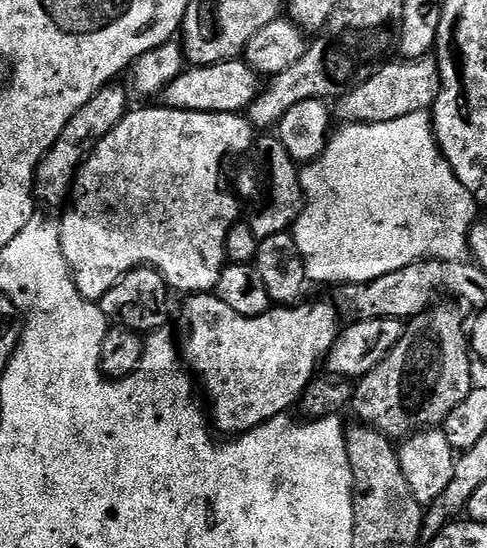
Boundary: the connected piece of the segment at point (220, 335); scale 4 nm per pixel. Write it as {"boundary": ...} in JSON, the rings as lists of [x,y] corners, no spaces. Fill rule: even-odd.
{"boundary":[[[198,292],[186,295],[184,300],[181,321],[175,324],[179,351],[186,365],[195,373],[200,387],[201,384],[205,387],[209,395],[212,423],[218,433],[225,432],[221,434],[250,432],[260,424],[288,413],[289,407],[292,404],[294,407],[300,401],[305,388],[318,375],[319,366],[324,365],[325,357],[339,335],[338,311],[332,303],[329,305],[323,300],[317,300],[314,304],[301,302],[296,306],[273,306],[255,318],[235,314],[235,310],[231,310],[231,306],[226,306],[215,294]]]}

